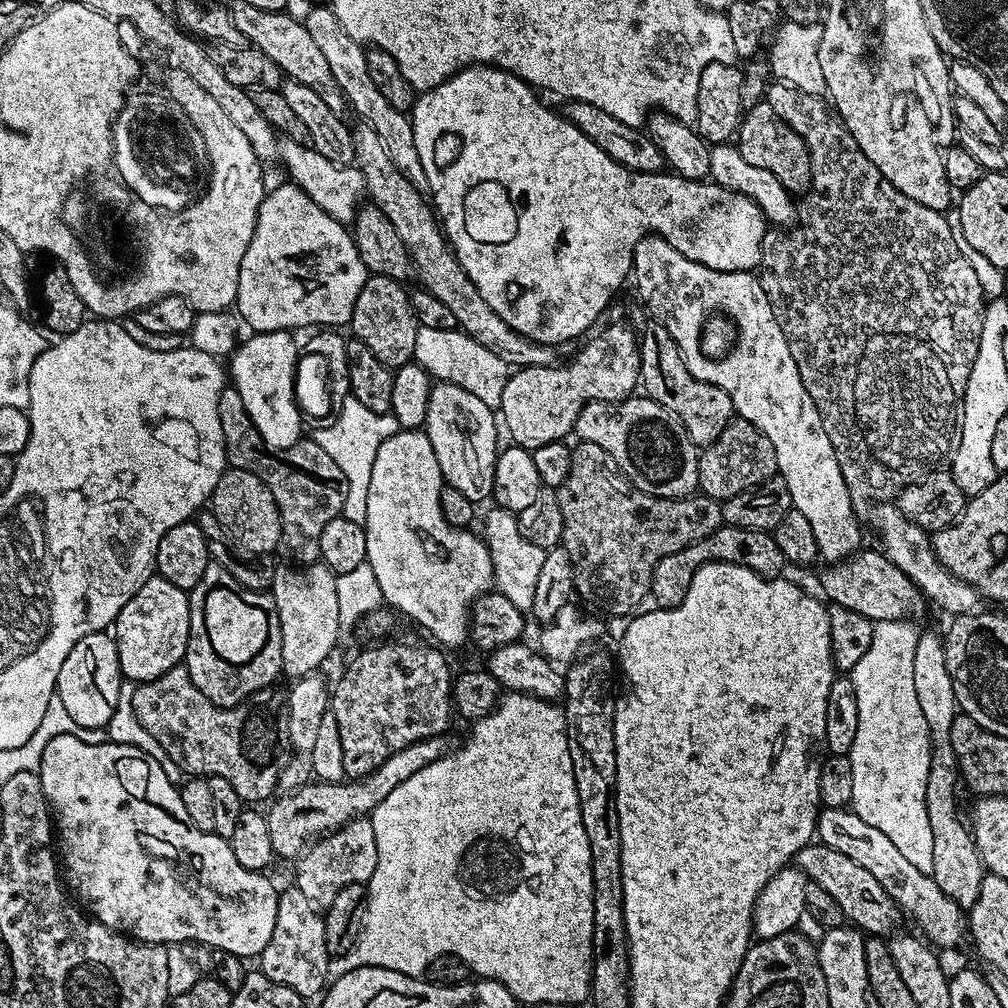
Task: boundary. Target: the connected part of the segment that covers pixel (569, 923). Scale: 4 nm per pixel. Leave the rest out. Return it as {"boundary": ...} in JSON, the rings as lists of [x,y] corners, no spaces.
{"boundary":[[[509,691],[509,692],[508,692],[508,693],[507,693],[507,694],[504,694],[504,695],[501,695],[501,697],[500,697],[500,703],[499,703],[499,704],[497,704],[497,705],[496,705],[496,709],[495,709],[495,710],[493,710],[493,712],[492,712],[492,713],[491,713],[491,714],[490,714],[490,715],[488,715],[488,716],[487,716],[487,717],[486,717],[486,718],[482,718],[482,719],[481,719],[481,720],[477,720],[477,721],[475,721],[475,723],[473,723],[473,724],[472,724],[472,725],[471,725],[471,727],[469,727],[469,728],[472,728],[472,729],[470,729],[470,730],[469,730],[469,732],[468,732],[468,741],[466,741],[466,742],[465,742],[465,744],[464,744],[464,745],[462,745],[462,746],[461,746],[461,748],[456,748],[456,747],[453,747],[453,748],[452,748],[452,749],[451,749],[451,750],[449,750],[449,751],[448,751],[448,753],[447,753],[447,754],[446,754],[446,755],[444,755],[444,756],[443,756],[443,757],[442,757],[442,758],[438,758],[438,759],[437,759],[437,760],[435,760],[435,761],[434,761],[434,762],[430,762],[430,766],[422,766],[422,770],[418,770],[418,774],[413,774],[413,775],[412,775],[412,777],[410,777],[410,778],[406,778],[406,782],[402,782],[402,786],[394,786],[394,790],[393,790],[393,791],[392,791],[392,792],[391,792],[391,793],[390,793],[390,794],[386,794],[386,798],[382,798],[382,802],[378,802],[378,806],[377,806],[377,807],[376,807],[376,809],[374,809],[374,810],[373,810],[373,812],[372,812],[372,813],[370,813],[370,819],[371,819],[371,821],[372,821],[372,825],[373,825],[373,826],[374,826],[374,842],[378,842],[378,866],[374,866],[374,874],[373,874],[373,875],[372,875],[372,876],[371,876],[371,878],[369,878],[369,879],[368,879],[368,883],[367,883],[367,885],[366,885],[366,903],[365,903],[365,905],[364,905],[364,925],[363,925],[363,926],[362,926],[362,927],[361,927],[361,928],[360,928],[360,939],[359,939],[359,940],[357,940],[357,941],[356,941],[356,945],[355,945],[355,946],[354,946],[354,947],[353,947],[353,948],[351,948],[351,949],[350,949],[350,951],[348,951],[348,954],[347,954],[347,957],[346,957],[346,963],[348,963],[348,965],[346,965],[346,968],[347,968],[347,971],[350,971],[350,972],[353,972],[353,971],[354,971],[354,970],[358,970],[358,969],[359,969],[359,968],[385,968],[385,969],[386,969],[386,970],[394,970],[394,971],[395,971],[395,972],[397,972],[397,973],[398,973],[398,974],[406,974],[406,975],[407,975],[407,976],[414,976],[414,977],[417,977],[417,978],[420,978],[420,977],[423,977],[423,976],[424,976],[424,975],[425,975],[425,973],[427,973],[427,970],[428,970],[428,964],[429,964],[429,963],[430,963],[430,962],[434,962],[434,961],[435,961],[435,960],[436,960],[436,959],[437,959],[437,958],[438,958],[438,957],[439,957],[439,956],[456,956],[456,957],[458,957],[458,958],[459,958],[459,959],[460,959],[460,960],[461,960],[461,961],[462,961],[462,963],[463,963],[463,964],[465,964],[465,965],[466,965],[466,967],[468,967],[468,969],[469,969],[469,970],[471,970],[471,971],[472,971],[472,972],[473,972],[473,973],[475,973],[475,975],[476,975],[476,976],[477,976],[477,977],[480,977],[480,978],[483,978],[483,979],[485,979],[485,980],[497,980],[497,981],[498,981],[498,982],[499,982],[499,983],[500,983],[500,984],[501,984],[501,985],[502,985],[502,986],[506,986],[506,990],[510,990],[510,994],[514,994],[514,998],[515,998],[515,999],[516,999],[516,1000],[518,1000],[518,1001],[520,1001],[520,1003],[521,1003],[521,1005],[524,1005],[524,1006],[528,1006],[528,1004],[536,1004],[536,1006],[542,1006],[542,1005],[544,1005],[544,1004],[545,1004],[545,1003],[546,1003],[546,1002],[562,1002],[562,1003],[563,1003],[563,1004],[564,1004],[564,1005],[565,1005],[565,1006],[572,1006],[572,1004],[580,1004],[580,1003],[582,1003],[582,1002],[583,1002],[583,1000],[584,1000],[584,1003],[585,1003],[585,1001],[587,1001],[587,1000],[588,1000],[588,999],[589,999],[589,996],[590,996],[590,993],[591,993],[591,990],[592,990],[592,931],[593,931],[593,930],[594,930],[594,878],[593,878],[593,877],[592,877],[592,870],[591,870],[591,864],[590,864],[590,842],[588,842],[588,841],[587,841],[587,840],[586,840],[586,830],[584,830],[584,829],[583,829],[583,828],[582,828],[582,814],[581,814],[581,813],[580,813],[580,811],[579,811],[579,810],[578,810],[578,790],[577,790],[577,789],[576,789],[576,787],[575,787],[575,786],[574,786],[574,762],[570,762],[570,746],[569,746],[569,745],[568,745],[568,727],[567,727],[567,726],[566,726],[566,722],[565,722],[565,721],[564,721],[564,709],[563,709],[563,707],[561,707],[561,705],[560,705],[560,704],[559,704],[559,703],[556,703],[556,702],[553,702],[553,701],[550,701],[550,700],[542,700],[542,699],[540,699],[540,697],[538,697],[538,696],[529,696],[529,695],[528,695],[528,693],[527,693],[527,692],[513,692],[513,691]]]}

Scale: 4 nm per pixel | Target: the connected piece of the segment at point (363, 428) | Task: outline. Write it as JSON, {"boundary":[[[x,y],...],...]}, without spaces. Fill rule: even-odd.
{"boundary":[[[349,394],[335,413],[334,419],[327,428],[315,429],[314,439],[334,462],[338,462],[338,470],[348,483],[348,494],[344,497],[343,516],[352,522],[363,525],[366,518],[366,494],[370,490],[370,473],[374,471],[374,458],[378,455],[378,446],[386,442],[394,433],[401,431],[398,421],[391,414],[374,414],[374,410],[366,410],[362,402],[358,402]]]}

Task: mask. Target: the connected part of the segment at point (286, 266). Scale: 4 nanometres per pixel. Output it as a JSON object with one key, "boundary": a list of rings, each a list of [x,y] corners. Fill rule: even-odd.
{"boundary":[[[285,182],[265,195],[258,210],[254,238],[250,238],[250,246],[246,246],[246,255],[243,256],[242,266],[238,270],[238,294],[234,305],[239,319],[247,327],[249,324],[253,333],[292,332],[297,330],[296,328],[312,330],[317,326],[340,326],[336,324],[351,325],[354,302],[358,302],[358,294],[362,294],[362,286],[366,286],[370,275],[368,267],[358,256],[358,246],[351,231],[341,230],[324,222],[315,232],[316,224],[316,204],[298,185]]]}

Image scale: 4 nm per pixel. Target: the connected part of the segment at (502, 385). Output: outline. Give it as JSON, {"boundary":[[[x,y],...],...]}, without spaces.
{"boundary":[[[417,327],[414,342],[414,360],[428,372],[430,377],[445,384],[457,384],[462,390],[470,390],[474,398],[486,402],[494,410],[499,409],[502,402],[502,390],[506,390],[506,382],[510,375],[510,365],[502,362],[486,346],[474,342],[464,332],[450,330],[430,330]]]}

